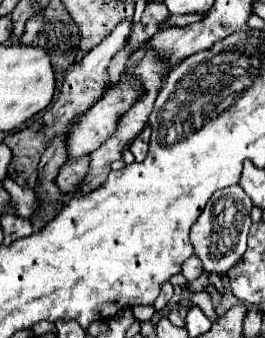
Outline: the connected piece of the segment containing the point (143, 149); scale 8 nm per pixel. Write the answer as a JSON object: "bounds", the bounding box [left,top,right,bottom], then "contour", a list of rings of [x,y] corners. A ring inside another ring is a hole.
{"bounds":[129,125,151,161],"contour":[[[145,125],[145,129],[131,141],[129,149],[131,153],[135,155],[135,161],[143,161],[147,157],[147,147],[149,147],[149,133],[151,133],[151,127]]]}

